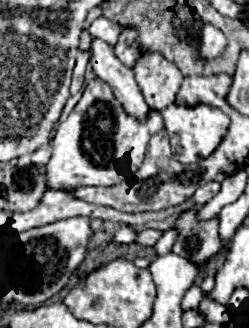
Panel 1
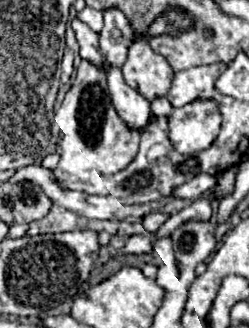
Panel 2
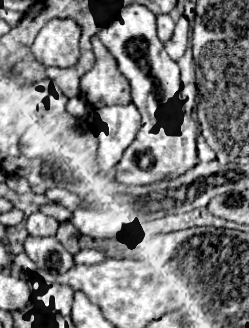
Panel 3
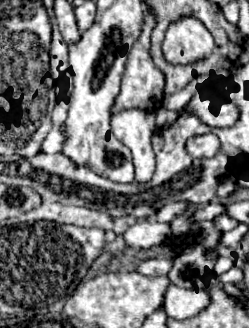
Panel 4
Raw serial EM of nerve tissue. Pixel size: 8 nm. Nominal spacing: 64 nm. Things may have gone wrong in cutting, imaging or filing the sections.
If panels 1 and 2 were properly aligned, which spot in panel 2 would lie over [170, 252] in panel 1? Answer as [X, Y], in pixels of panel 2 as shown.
[165, 241]

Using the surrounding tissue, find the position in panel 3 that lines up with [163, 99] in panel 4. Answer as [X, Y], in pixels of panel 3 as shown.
[88, 102]

